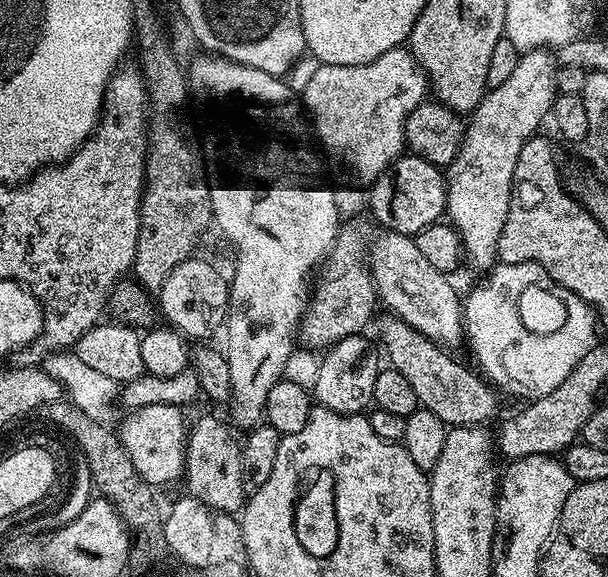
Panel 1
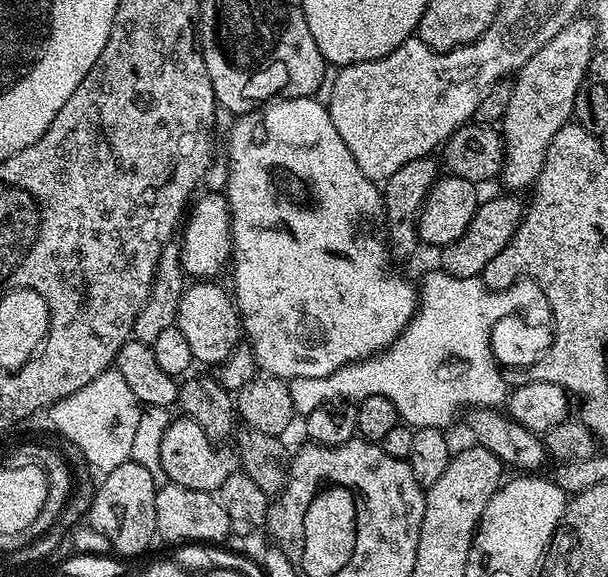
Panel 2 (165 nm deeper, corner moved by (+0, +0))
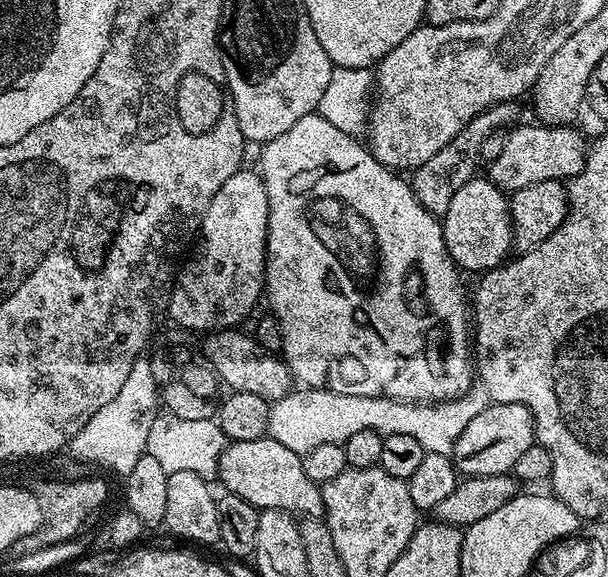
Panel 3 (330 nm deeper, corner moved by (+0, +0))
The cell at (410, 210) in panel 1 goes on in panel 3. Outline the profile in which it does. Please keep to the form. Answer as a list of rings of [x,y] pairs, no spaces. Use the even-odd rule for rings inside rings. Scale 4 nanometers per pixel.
[[[474,178],[454,194],[442,218],[442,234],[446,250],[457,268],[465,273],[483,274],[509,259],[514,248],[514,229],[508,201],[505,192],[487,178]]]

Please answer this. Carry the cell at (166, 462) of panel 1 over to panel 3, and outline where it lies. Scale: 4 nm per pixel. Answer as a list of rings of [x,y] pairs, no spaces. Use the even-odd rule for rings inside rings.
[[[265,434],[250,442],[233,440],[225,443],[220,454],[218,480],[224,483],[225,493],[250,502],[257,510],[277,508],[301,516],[323,517],[324,503],[320,493],[321,485],[314,483],[302,470],[301,453],[282,446]]]

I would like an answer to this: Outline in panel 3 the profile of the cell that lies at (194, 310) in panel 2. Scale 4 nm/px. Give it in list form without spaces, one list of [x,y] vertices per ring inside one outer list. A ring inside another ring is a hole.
[[[217,330],[207,337],[204,352],[207,363],[216,371],[217,381],[225,389],[246,394],[258,394],[258,398],[275,402],[293,391],[294,377],[279,355],[271,356],[258,341],[244,330]]]

